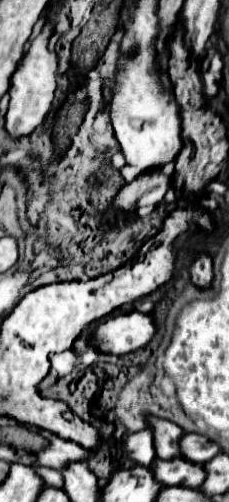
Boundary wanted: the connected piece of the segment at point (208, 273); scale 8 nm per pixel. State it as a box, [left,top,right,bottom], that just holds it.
[190,253,212,287]

